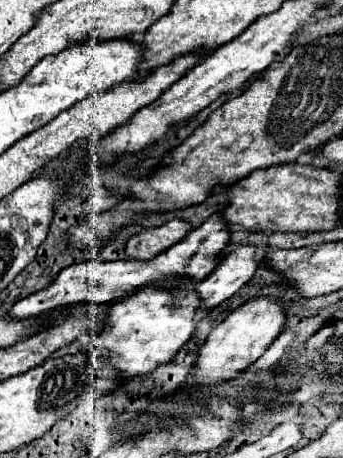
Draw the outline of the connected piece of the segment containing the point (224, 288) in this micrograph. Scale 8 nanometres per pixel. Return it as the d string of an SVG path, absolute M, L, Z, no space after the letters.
M240 246L236 252L224 256L214 272L196 284L200 296L198 310L214 310L224 300L232 298L256 272L256 246Z

